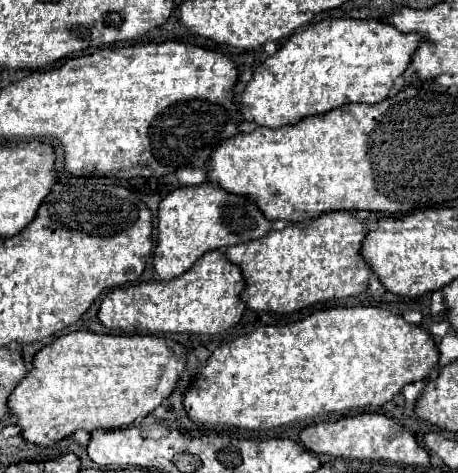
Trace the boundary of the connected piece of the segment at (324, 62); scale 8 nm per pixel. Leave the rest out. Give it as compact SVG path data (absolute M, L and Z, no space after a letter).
M322 19L296 31L272 57L254 69L252 79L244 83L238 109L242 115L250 115L260 127L282 127L306 115L322 115L346 103L380 103L386 99L394 79L408 67L420 41L422 37L418 33L400 33L392 25L376 19Z

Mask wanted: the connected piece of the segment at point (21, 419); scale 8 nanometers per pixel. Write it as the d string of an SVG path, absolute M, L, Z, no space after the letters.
M68 333L34 355L32 371L10 393L8 407L18 409L18 415L14 411L10 417L18 421L22 439L42 447L50 447L78 429L92 433L94 429L128 427L172 393L184 359L182 345L166 337Z

